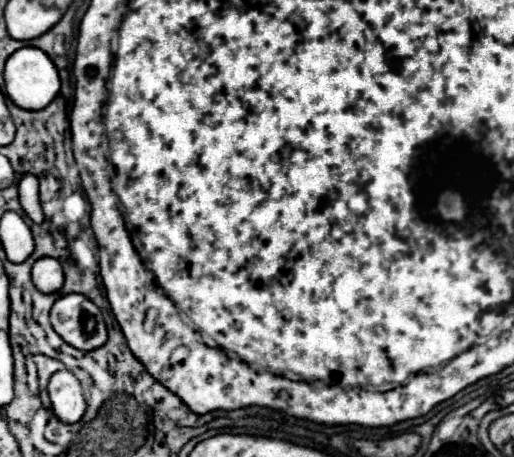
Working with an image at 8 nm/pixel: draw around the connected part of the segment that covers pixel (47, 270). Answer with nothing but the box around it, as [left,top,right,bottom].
[32,258,64,294]

